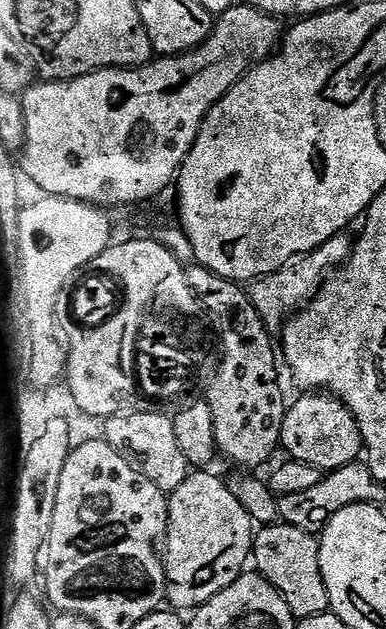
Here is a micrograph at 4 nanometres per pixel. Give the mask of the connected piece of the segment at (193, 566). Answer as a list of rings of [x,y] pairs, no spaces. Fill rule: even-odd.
[[[207,469],[192,470],[177,485],[177,489],[170,492],[167,500],[167,533],[165,536],[165,570],[167,572],[166,602],[172,608],[187,613],[192,609],[204,607],[210,599],[217,597],[233,581],[237,581],[244,574],[246,565],[253,555],[253,520],[249,513],[245,513],[245,505],[237,501],[226,482],[222,483]]]

